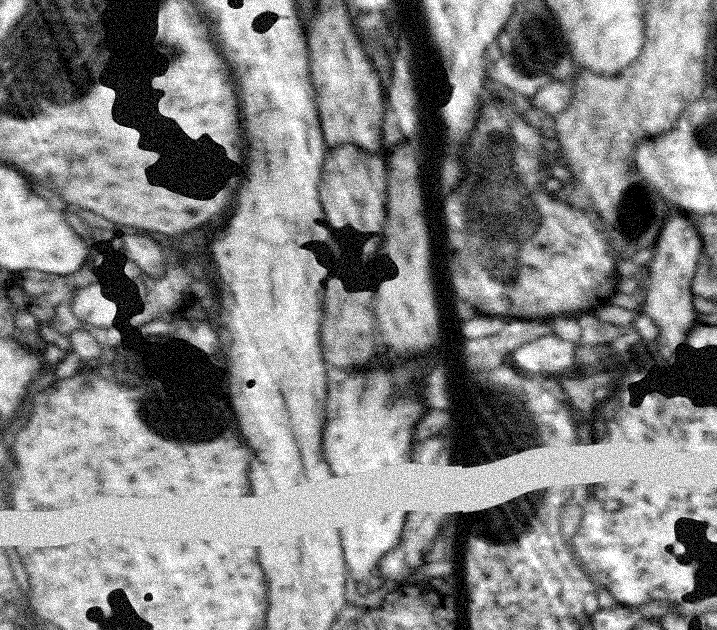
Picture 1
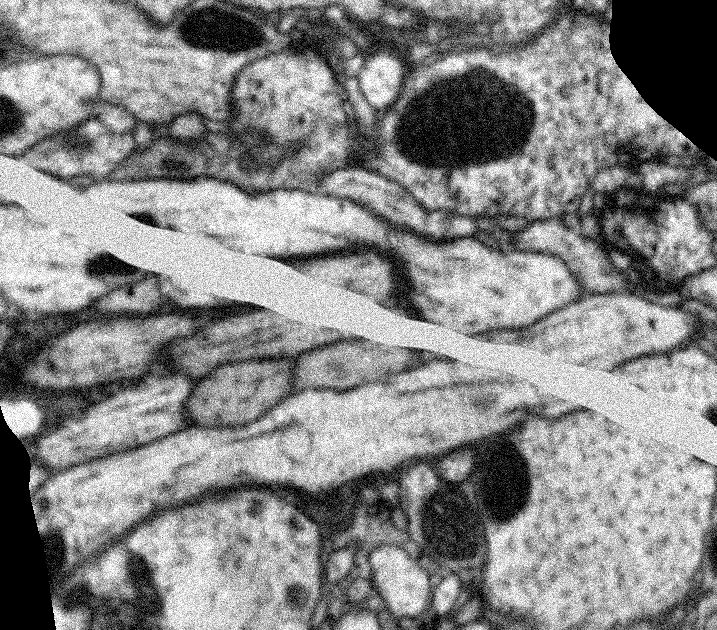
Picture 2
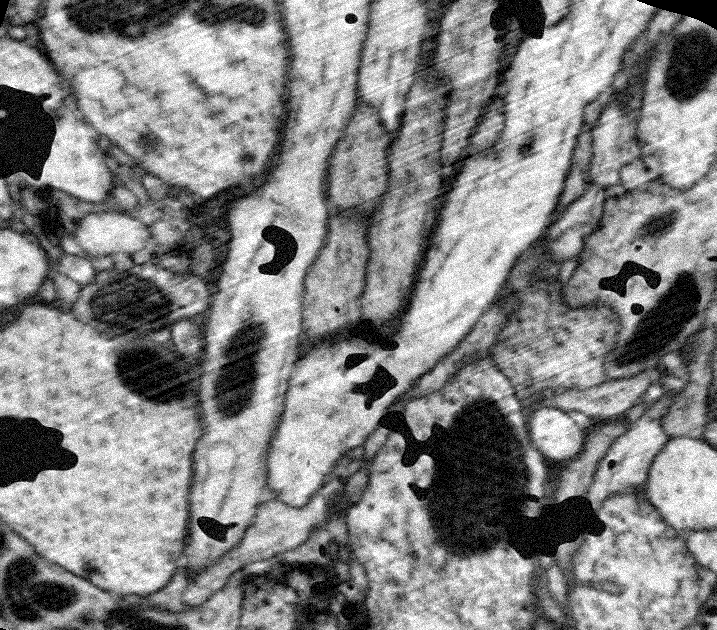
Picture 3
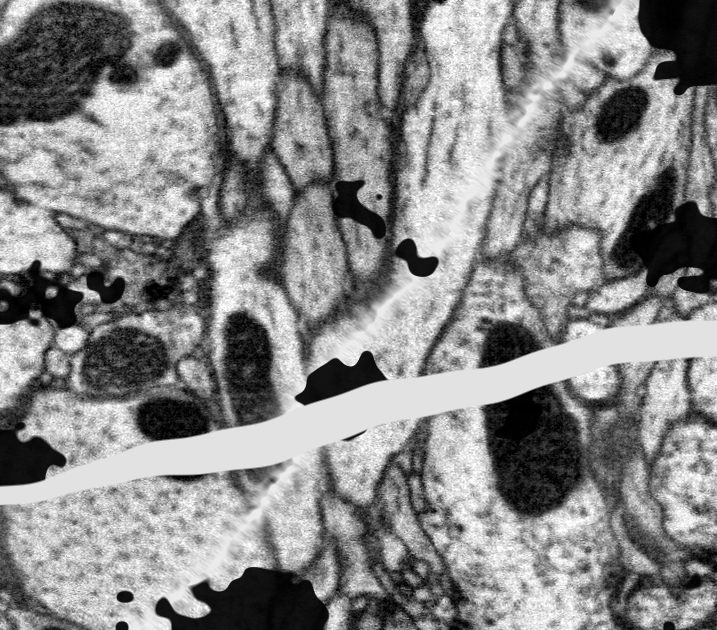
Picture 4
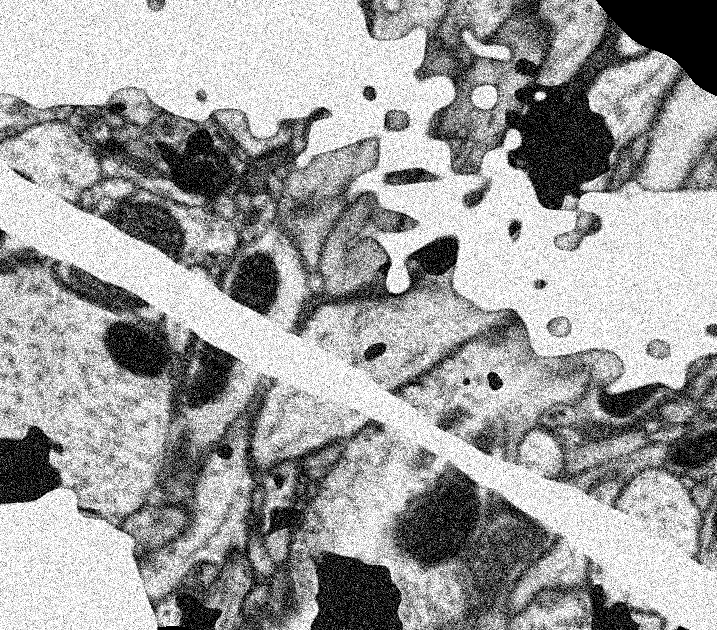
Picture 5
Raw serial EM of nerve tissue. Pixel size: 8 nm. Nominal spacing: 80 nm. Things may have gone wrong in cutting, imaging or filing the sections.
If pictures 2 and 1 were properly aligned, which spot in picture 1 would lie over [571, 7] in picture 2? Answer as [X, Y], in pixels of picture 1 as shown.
[605, 587]

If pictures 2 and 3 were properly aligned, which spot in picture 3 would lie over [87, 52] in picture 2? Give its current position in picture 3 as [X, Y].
[707, 183]

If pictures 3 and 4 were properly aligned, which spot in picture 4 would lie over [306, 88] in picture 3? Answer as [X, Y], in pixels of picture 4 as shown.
[233, 106]

